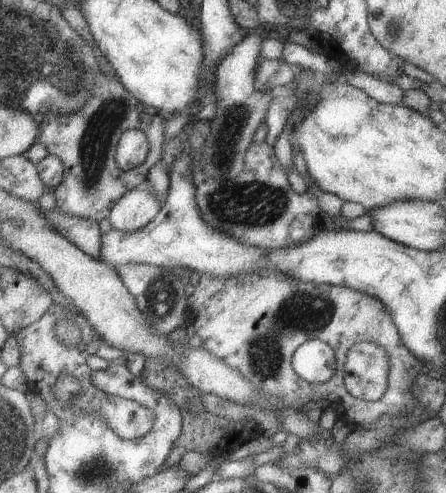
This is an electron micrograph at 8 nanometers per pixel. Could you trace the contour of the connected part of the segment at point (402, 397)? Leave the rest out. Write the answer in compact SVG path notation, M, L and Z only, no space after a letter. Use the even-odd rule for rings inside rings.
M269 266L231 277L216 278L202 275L193 294L188 298L188 322L191 327L190 332L200 336L201 344L205 349L215 357L221 358L228 366L238 369L246 379L253 382L255 387L282 397L286 404L302 407L307 402L316 402L322 408L336 411L338 417L353 429L371 428L382 414L388 414L394 421L399 421L409 417L414 418L418 411L416 398L410 388L416 376L420 372L427 371L427 367L401 341L386 305L370 294L361 293L347 286L299 281L285 273L270 269ZM314 339L327 342L335 350L337 357L337 369L331 380L315 385L300 378L293 367L295 350ZM366 341L381 346L386 351L389 362L388 388L384 396L377 401L365 401L352 396L345 387L343 377L348 349L354 343Z

